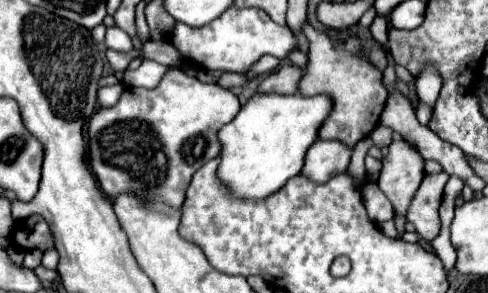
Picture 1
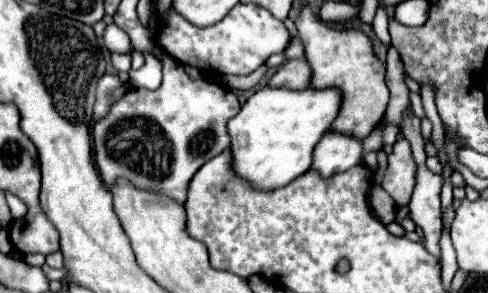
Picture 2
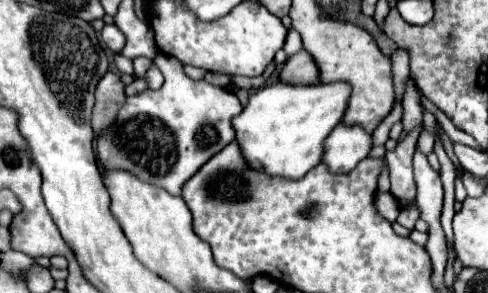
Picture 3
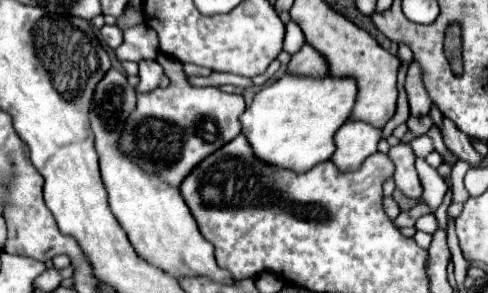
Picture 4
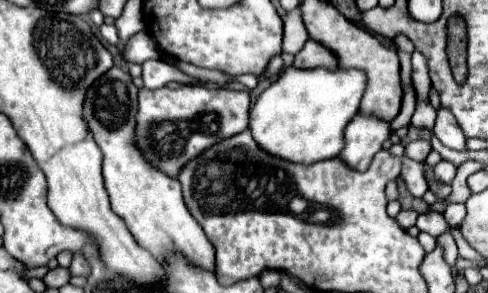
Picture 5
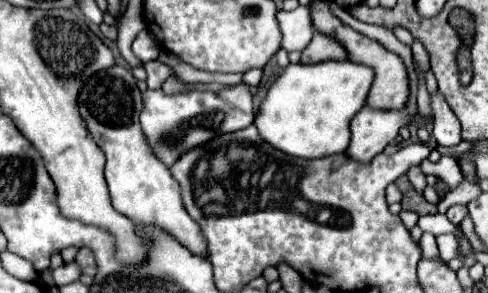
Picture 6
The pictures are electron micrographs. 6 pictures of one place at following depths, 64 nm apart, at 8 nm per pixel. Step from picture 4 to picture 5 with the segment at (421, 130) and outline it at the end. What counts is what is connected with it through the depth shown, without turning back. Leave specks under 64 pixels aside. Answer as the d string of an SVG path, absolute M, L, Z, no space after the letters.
M430 102L416 106L416 112L412 116L412 126L432 126L436 120L436 110L430 106Z

